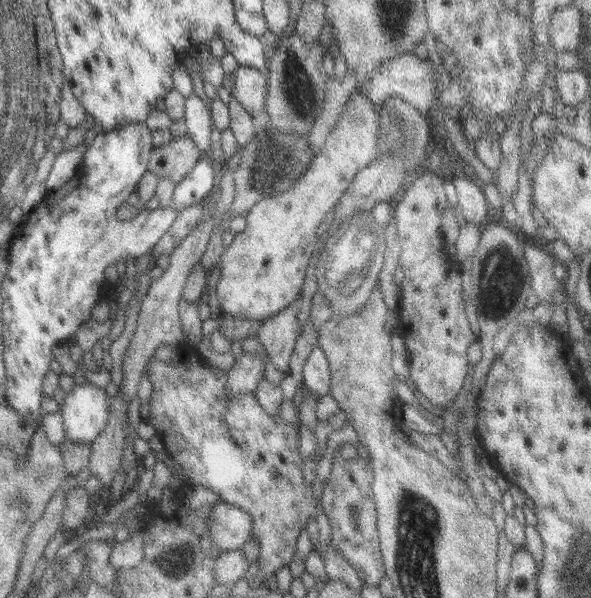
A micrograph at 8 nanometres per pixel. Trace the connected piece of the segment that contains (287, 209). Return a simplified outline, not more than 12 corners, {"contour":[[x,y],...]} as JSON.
{"contour":[[351,91],[294,183],[257,201],[219,259],[221,313],[298,300],[315,230],[379,153]]}

